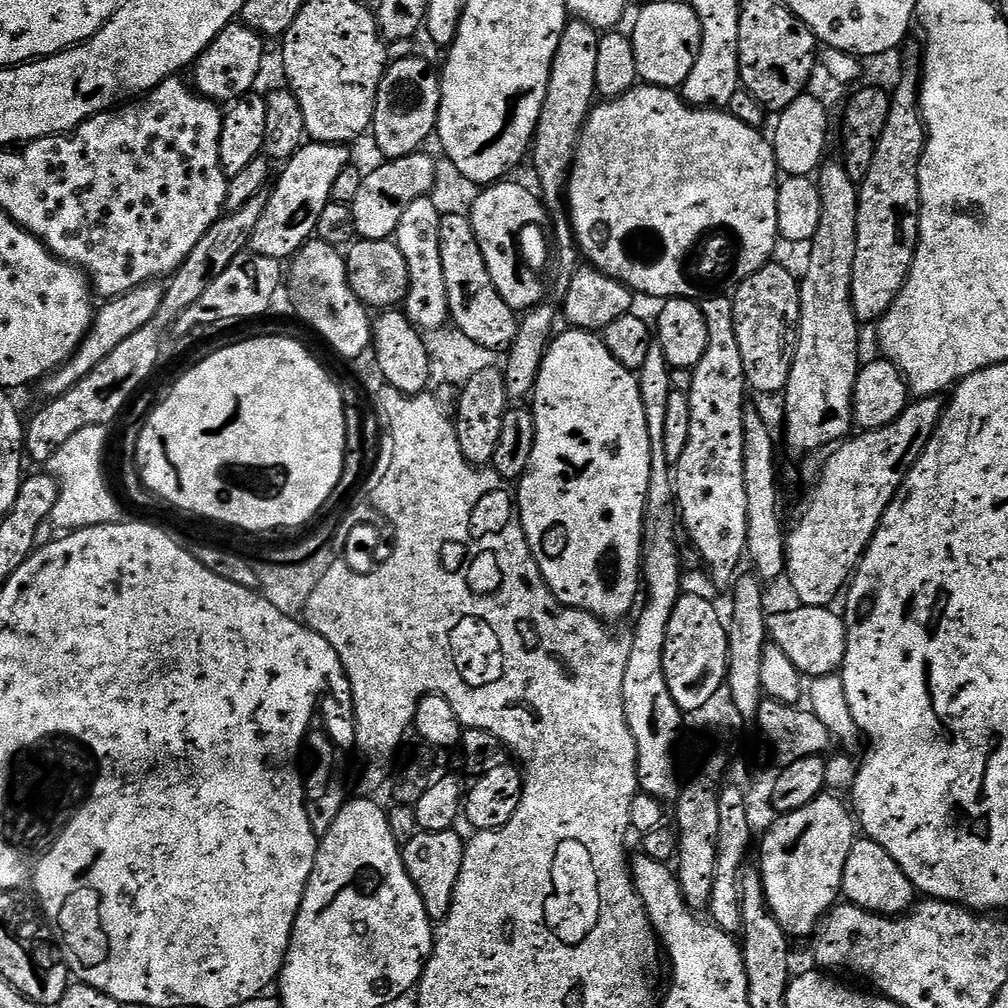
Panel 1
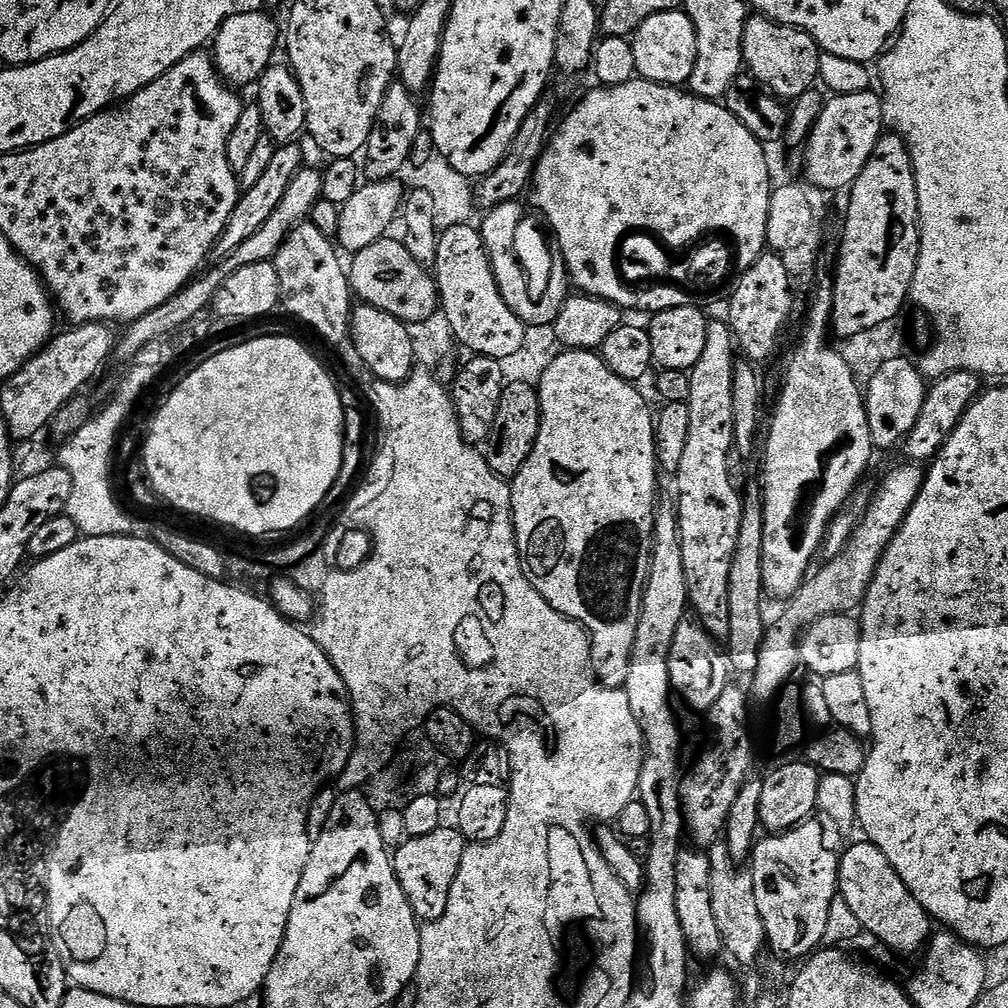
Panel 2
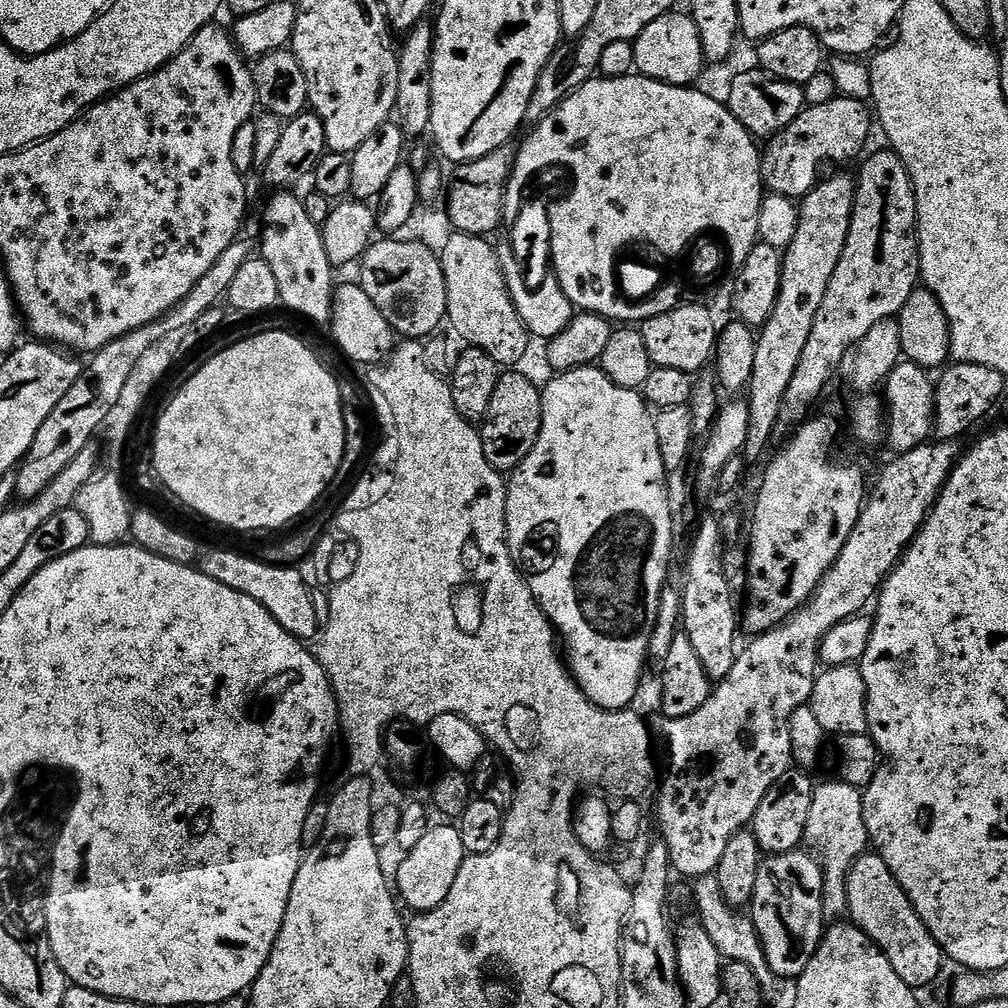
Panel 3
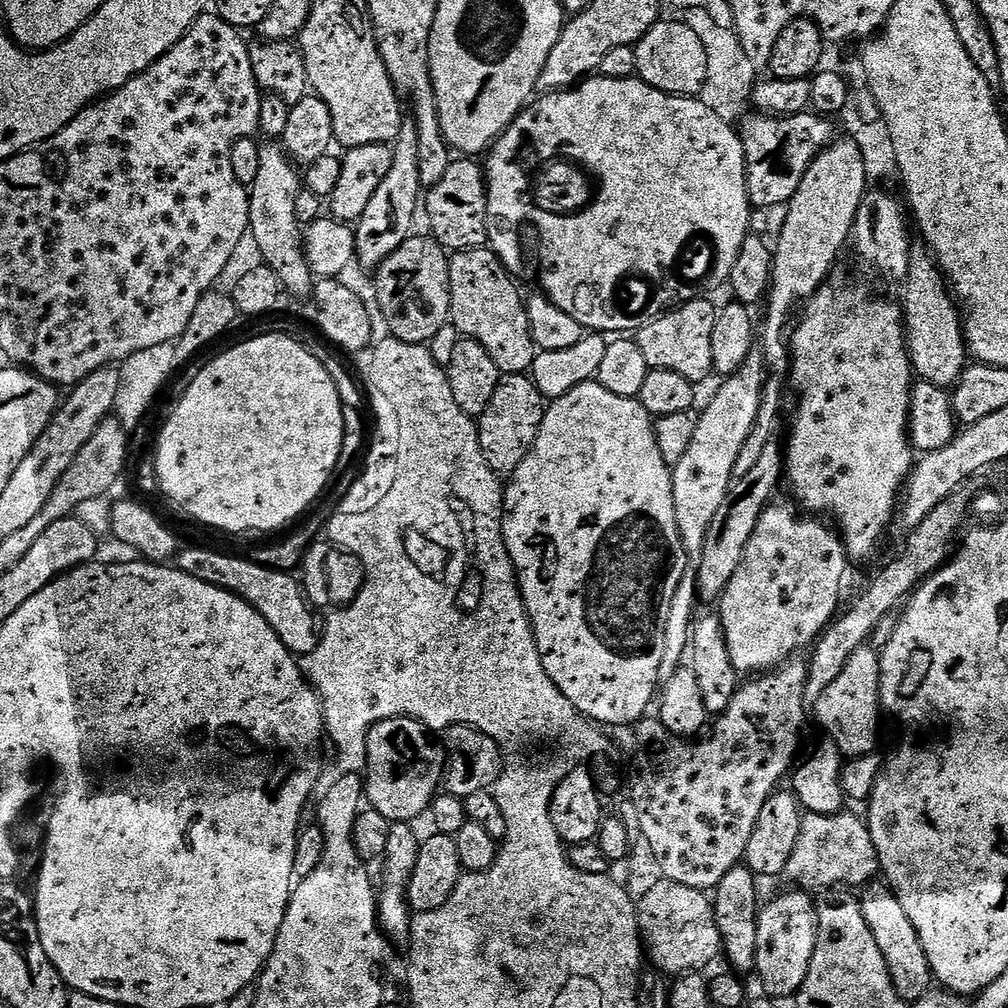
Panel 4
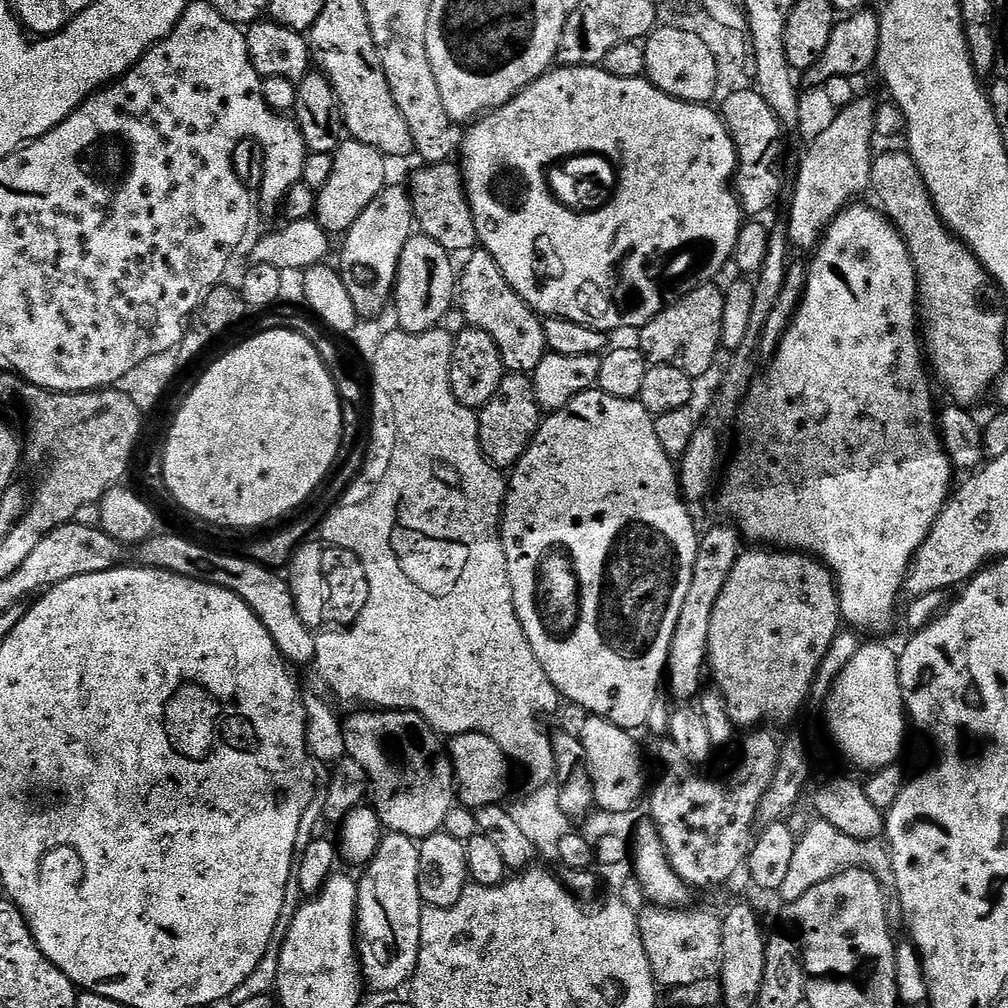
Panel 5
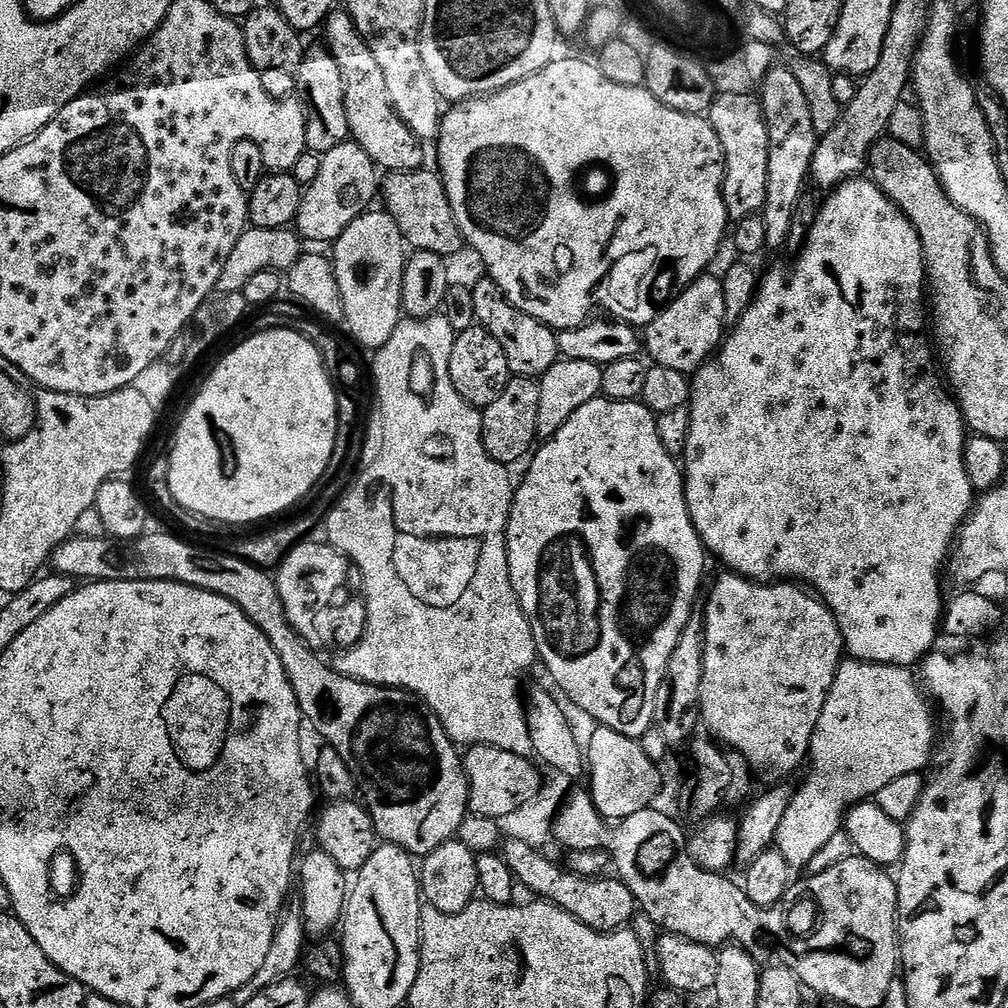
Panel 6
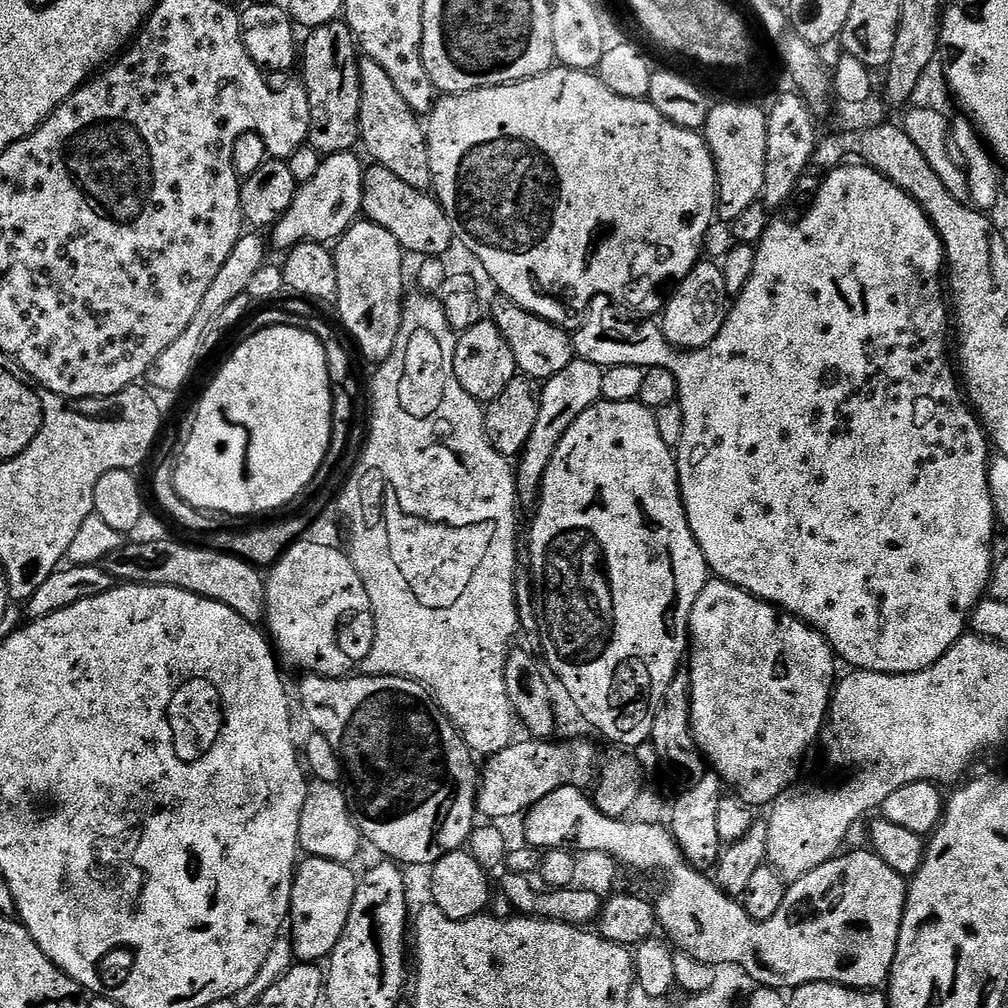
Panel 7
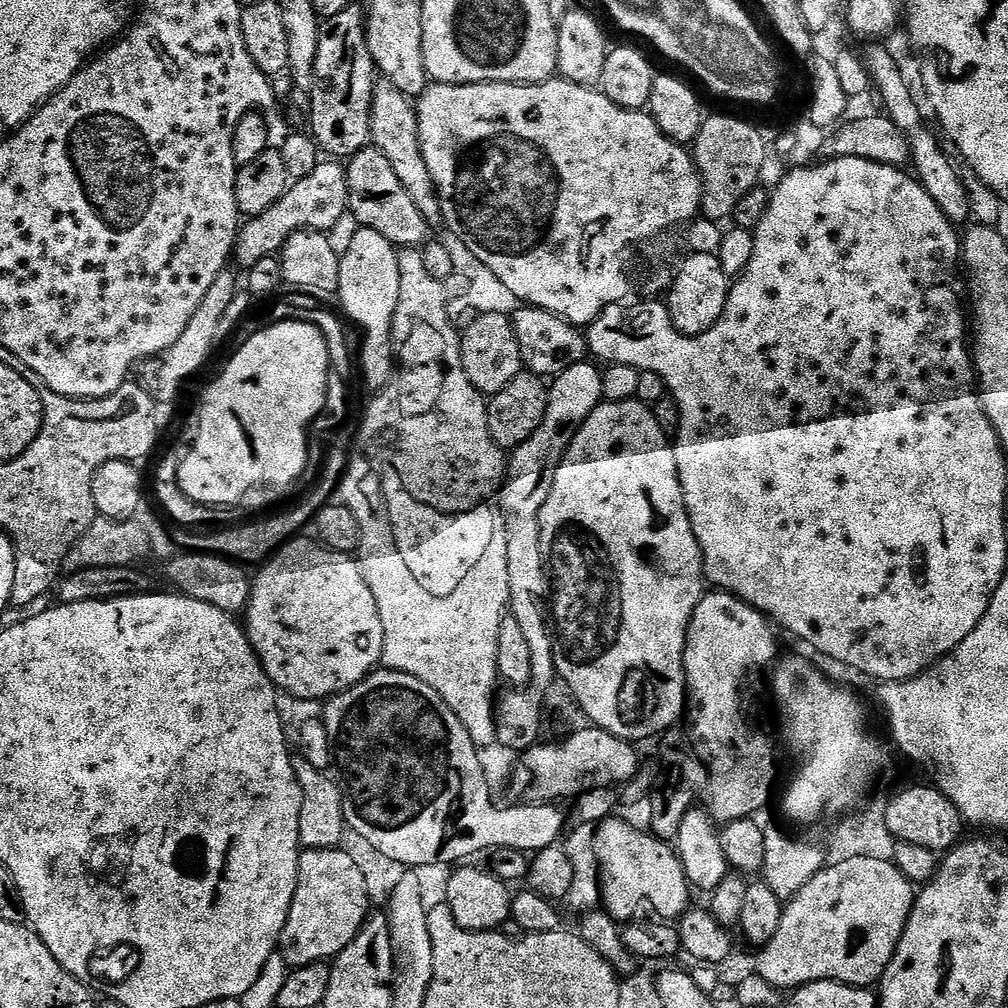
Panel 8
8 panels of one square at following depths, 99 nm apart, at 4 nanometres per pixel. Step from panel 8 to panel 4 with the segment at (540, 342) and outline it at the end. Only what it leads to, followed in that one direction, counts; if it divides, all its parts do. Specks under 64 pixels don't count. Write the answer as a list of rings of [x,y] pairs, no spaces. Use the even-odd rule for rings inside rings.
[[[488,246],[471,248],[465,252],[452,252],[448,269],[450,270],[450,306],[452,307],[451,327],[456,327],[461,337],[477,340],[479,344],[486,346],[486,354],[494,358],[494,366],[498,366],[501,373],[527,373],[531,369],[538,349],[530,334],[528,306],[525,297],[523,295],[520,297],[520,292],[512,281],[513,273],[505,268],[504,263]]]

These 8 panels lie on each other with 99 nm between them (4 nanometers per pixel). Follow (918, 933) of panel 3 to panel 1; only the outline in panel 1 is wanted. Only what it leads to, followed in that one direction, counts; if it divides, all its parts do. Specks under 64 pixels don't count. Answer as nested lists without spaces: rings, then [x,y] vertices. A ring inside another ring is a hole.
[[[857,838],[852,842],[852,853],[846,858],[846,870],[842,874],[842,896],[847,903],[857,904],[867,912],[877,912],[880,916],[898,916],[908,911],[917,899],[918,893],[913,888],[910,878],[902,874],[898,862],[878,846],[878,842],[867,838]]]

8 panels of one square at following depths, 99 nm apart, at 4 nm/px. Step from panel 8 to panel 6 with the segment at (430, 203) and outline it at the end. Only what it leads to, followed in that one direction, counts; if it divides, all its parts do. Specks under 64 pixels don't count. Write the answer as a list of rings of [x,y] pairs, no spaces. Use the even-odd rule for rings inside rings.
[[[344,10],[333,11],[323,25],[323,32],[328,39],[327,51],[338,62],[344,80],[348,131],[351,139],[356,139],[355,147],[363,155],[365,152],[377,164],[373,165],[385,173],[421,171],[425,167],[425,145],[412,133],[410,126],[398,118],[390,102],[390,89],[386,87],[382,69],[378,67],[374,54],[370,54],[370,46],[366,46],[362,34],[358,34],[358,26],[354,26],[352,17]]]

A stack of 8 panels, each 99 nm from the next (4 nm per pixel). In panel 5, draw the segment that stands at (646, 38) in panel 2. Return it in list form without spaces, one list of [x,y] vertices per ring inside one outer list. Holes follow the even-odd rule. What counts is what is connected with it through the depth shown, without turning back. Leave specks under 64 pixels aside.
[[[657,27],[643,45],[647,80],[670,98],[691,104],[708,104],[717,95],[718,66],[710,49],[696,33],[686,29]]]

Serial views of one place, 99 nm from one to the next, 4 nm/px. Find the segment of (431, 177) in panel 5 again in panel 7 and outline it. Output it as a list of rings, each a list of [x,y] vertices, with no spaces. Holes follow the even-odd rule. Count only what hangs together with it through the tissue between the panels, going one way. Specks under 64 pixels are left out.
[[[379,166],[365,171],[362,176],[364,189],[363,215],[373,224],[382,226],[398,238],[405,253],[417,252],[420,258],[440,258],[447,252],[454,239],[450,218],[446,218],[444,204],[435,195],[419,192],[414,186],[406,186],[402,178],[390,174],[390,170]]]

